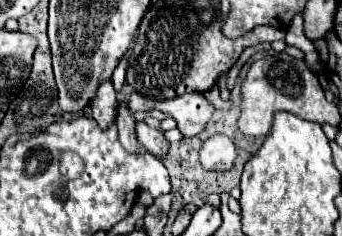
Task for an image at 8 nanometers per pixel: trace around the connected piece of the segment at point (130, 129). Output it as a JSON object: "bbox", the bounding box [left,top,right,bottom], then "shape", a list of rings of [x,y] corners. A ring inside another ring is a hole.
{"bbox":[117,103,139,155],"shape":[[[125,103],[119,107],[119,113],[117,113],[117,129],[119,129],[119,141],[125,147],[125,151],[131,151],[135,155],[139,149],[139,141],[135,137],[135,119],[127,111]]]}

